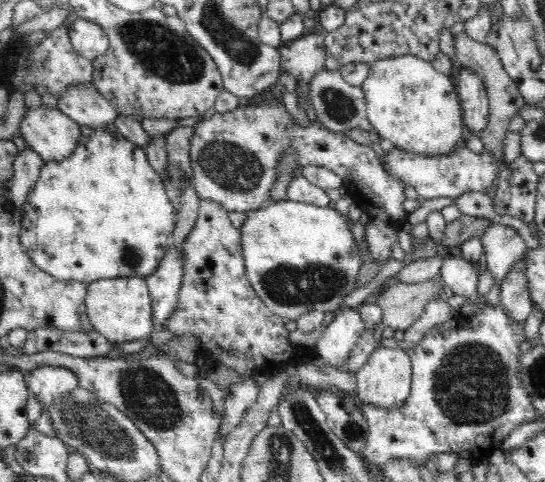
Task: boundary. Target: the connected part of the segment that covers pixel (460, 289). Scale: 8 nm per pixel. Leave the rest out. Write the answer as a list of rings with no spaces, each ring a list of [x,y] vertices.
[[[447,254],[441,274],[454,295],[462,295],[467,300],[471,299],[473,295],[477,296],[479,270],[473,266],[472,262],[465,261],[463,258],[454,258]]]

